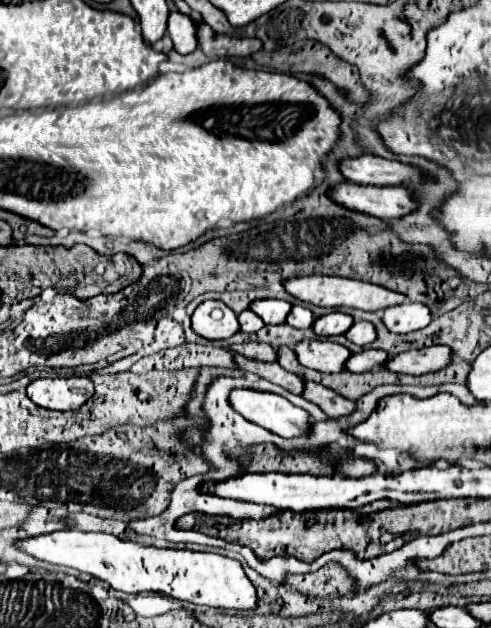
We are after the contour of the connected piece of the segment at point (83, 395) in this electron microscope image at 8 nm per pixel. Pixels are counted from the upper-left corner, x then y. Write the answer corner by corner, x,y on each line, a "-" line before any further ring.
40,377
26,387
28,397
46,409
68,411
78,409
94,393
88,377

